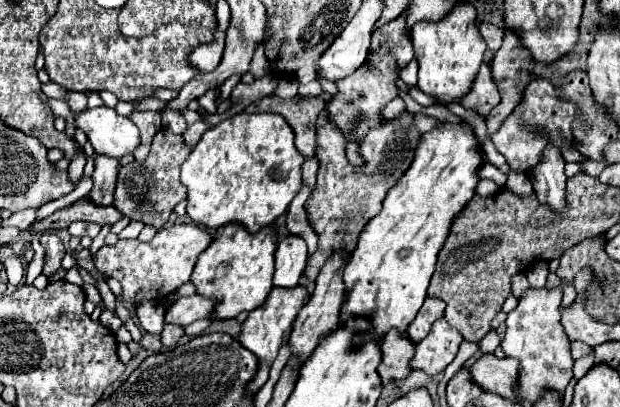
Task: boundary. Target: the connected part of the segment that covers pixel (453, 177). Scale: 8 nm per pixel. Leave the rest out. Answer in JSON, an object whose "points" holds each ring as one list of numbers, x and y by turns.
{"points":[[463,118,457,124,451,124,445,120,437,122,433,130,421,136,415,148,413,162,403,172,403,176,397,180,397,184,387,192,381,212,365,224,357,240,357,248,353,250,351,260,343,272,345,304,341,308,341,322,353,316,367,316,371,318,375,326,375,334,365,334,359,338,359,342,371,340,371,338,379,340,383,338,385,332,389,332,389,328,397,328,401,332,407,330,409,322,415,318,415,314,419,312,427,296,429,280,431,280,431,274,435,272,437,254,441,252,449,236,453,220,461,214,461,210,475,196,475,188,479,182,479,168,483,162,485,158,481,152,481,144,475,136,475,128]]}

